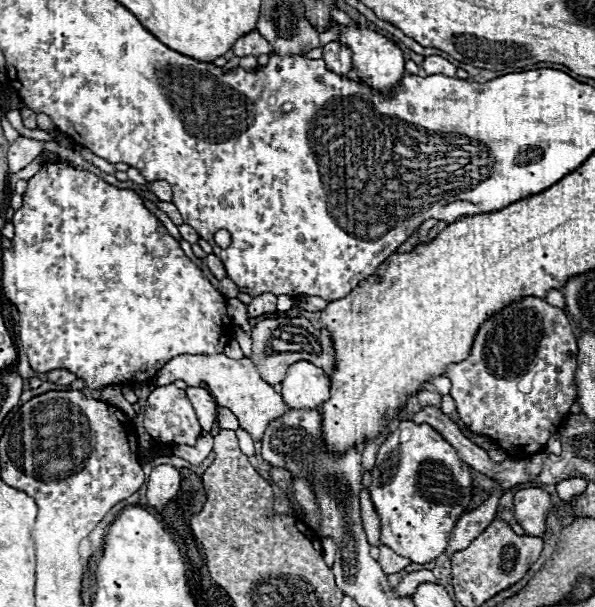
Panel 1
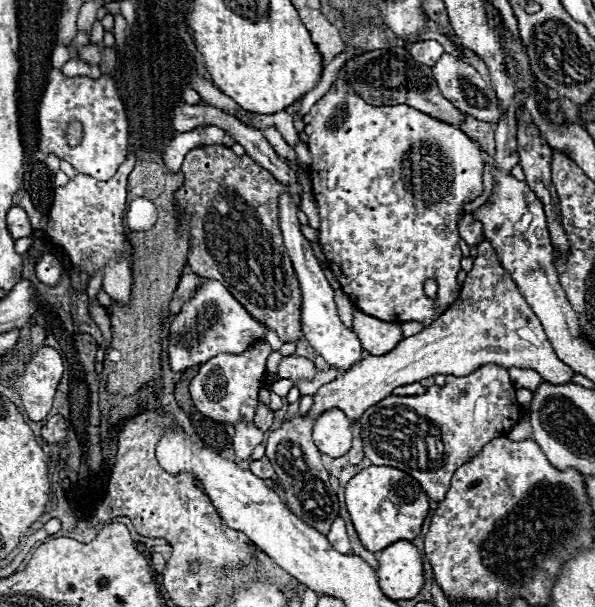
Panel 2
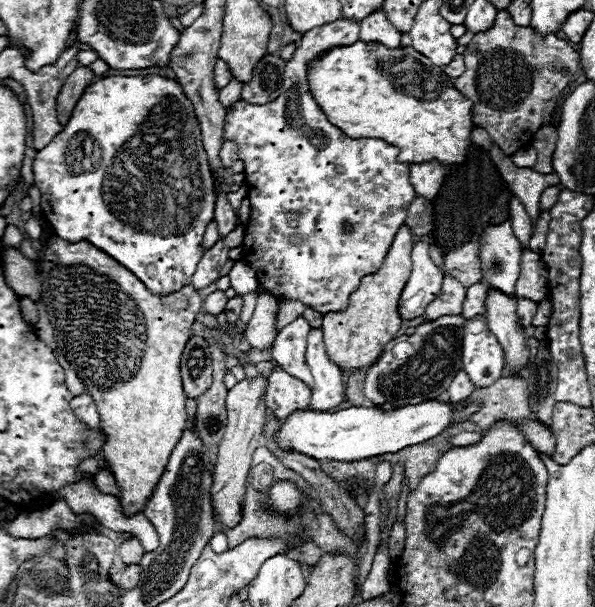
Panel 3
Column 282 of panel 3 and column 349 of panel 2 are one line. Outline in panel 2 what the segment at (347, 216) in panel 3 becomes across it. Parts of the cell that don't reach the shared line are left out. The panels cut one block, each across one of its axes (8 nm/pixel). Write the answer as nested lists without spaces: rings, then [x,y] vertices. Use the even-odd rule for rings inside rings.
[[[338,78],[334,82],[334,86],[312,106],[310,110],[310,128],[312,134],[308,134],[308,148],[312,154],[312,164],[310,164],[310,178],[312,178],[312,194],[314,194],[314,202],[318,206],[318,214],[320,214],[320,228],[318,228],[318,242],[322,246],[322,252],[326,256],[328,268],[334,272],[334,276],[338,278],[342,290],[348,294],[348,298],[352,300],[352,304],[368,314],[374,316],[378,320],[384,322],[396,322],[396,324],[404,324],[404,322],[422,322],[428,320],[428,324],[434,322],[434,314],[436,304],[440,304],[442,310],[446,310],[456,298],[458,298],[458,284],[456,284],[456,274],[460,272],[460,260],[462,260],[462,250],[460,250],[460,234],[458,234],[458,224],[460,218],[464,214],[464,206],[472,200],[476,200],[482,192],[482,166],[484,166],[484,156],[482,150],[478,146],[476,140],[468,138],[460,128],[440,122],[428,114],[422,114],[406,104],[394,104],[394,106],[372,106],[368,102],[364,102],[364,98],[360,98],[352,86],[348,84],[348,78]],[[434,276],[438,280],[438,298],[432,300],[424,294],[424,282],[426,278]]]

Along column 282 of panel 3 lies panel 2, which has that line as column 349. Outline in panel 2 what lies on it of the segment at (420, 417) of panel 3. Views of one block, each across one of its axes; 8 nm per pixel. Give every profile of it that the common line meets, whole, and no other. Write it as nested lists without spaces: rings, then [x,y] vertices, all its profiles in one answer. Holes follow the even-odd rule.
[[[328,410],[314,422],[314,444],[322,454],[340,458],[350,450],[352,444],[352,422],[342,410]]]

